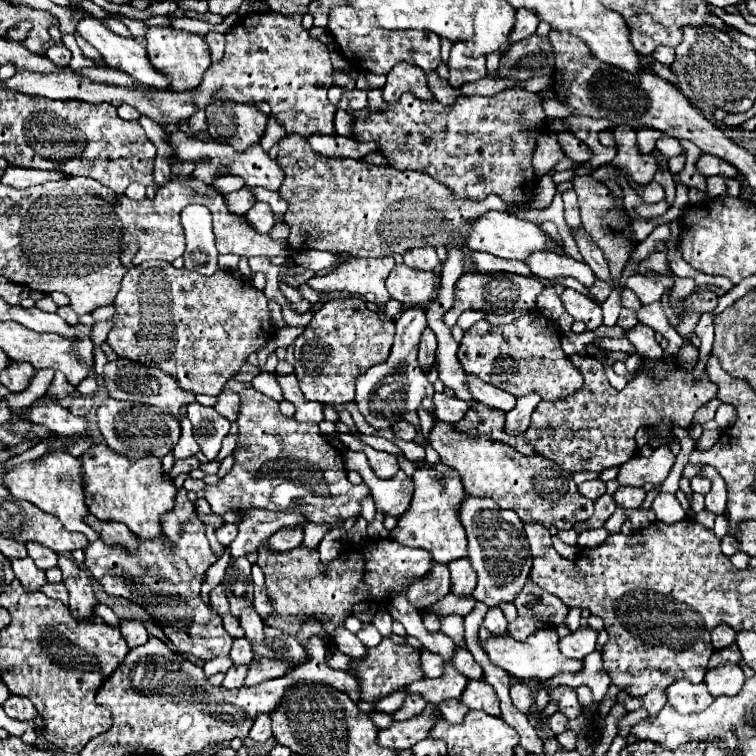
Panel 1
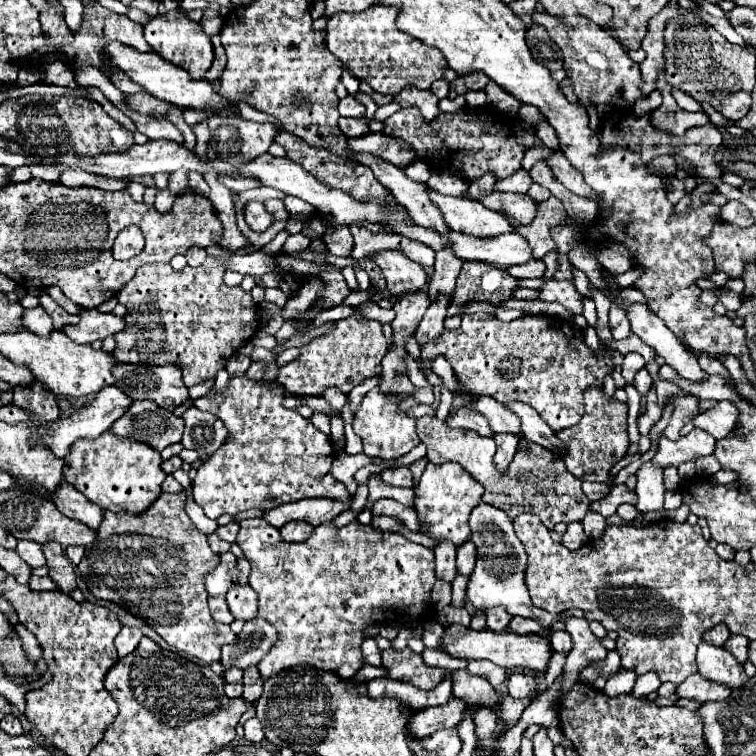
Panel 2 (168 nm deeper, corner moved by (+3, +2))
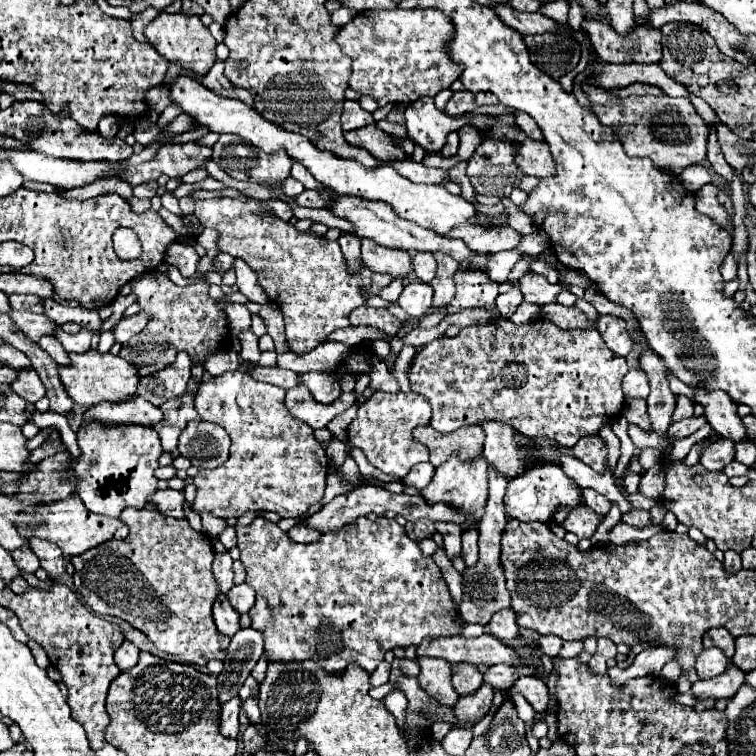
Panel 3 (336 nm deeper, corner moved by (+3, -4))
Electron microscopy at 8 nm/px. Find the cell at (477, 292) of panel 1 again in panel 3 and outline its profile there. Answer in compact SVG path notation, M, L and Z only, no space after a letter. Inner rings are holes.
M463 270L455 272L457 294L447 306L449 314L459 312L461 308L493 308L499 294L499 284L493 282L483 270Z

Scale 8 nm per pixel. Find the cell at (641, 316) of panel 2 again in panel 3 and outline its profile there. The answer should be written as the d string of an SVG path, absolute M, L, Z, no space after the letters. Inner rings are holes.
M695 388L695 402L705 408L707 422L723 436L733 442L745 438L745 426L737 414L737 404L725 396L725 392L705 392L705 388Z

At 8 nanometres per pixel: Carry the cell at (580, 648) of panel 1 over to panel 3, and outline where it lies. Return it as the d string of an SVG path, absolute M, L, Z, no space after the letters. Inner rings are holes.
M549 634L549 636L541 636L539 644L541 644L541 648L543 648L543 654L547 654L547 656L557 656L559 650L561 650L561 646L563 646L563 640L561 640L559 636Z

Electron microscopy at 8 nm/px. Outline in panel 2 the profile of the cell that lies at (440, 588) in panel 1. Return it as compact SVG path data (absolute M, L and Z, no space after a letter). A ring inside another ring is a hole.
M441 540L435 544L433 552L435 552L435 564L437 564L437 578L451 582L457 576L457 568L455 568L457 548L449 540Z

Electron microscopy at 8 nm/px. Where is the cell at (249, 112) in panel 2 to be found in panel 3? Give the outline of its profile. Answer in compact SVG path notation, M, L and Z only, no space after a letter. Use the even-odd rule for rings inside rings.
M217 60L215 66L203 76L203 84L211 90L211 92L217 92L219 96L229 96L229 98L237 98L237 100L243 100L245 104L253 106L253 96L247 92L247 90L241 90L237 86L233 86L225 74L223 74L223 66L225 62L223 60Z

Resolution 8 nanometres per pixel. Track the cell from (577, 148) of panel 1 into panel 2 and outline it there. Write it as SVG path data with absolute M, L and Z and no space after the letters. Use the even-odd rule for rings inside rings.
M541 120L541 122L535 124L535 136L537 136L545 146L557 150L557 134L553 134L553 128L551 128L545 120Z

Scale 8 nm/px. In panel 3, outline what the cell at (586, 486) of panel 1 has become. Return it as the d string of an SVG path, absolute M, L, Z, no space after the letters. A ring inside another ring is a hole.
M585 488L583 490L583 496L585 496L585 504L591 508L591 510L595 510L597 514L607 514L609 512L609 508L611 508L611 502L605 498L605 496L601 496L599 492L595 492L595 490L591 490L591 488Z

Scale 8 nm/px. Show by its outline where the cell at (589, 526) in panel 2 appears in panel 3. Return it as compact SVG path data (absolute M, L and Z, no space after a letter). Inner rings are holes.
M617 522L609 530L609 542L613 542L613 544L627 544L627 540L645 540L645 538L651 538L651 536L655 536L659 532L663 532L663 528L655 528L655 526L631 528L631 526L625 526L623 522Z

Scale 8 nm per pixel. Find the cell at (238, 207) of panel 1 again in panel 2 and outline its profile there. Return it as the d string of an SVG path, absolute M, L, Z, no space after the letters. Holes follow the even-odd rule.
M261 186L261 188L247 190L247 192L239 192L237 202L239 202L241 206L245 206L247 202L253 202L253 200L257 200L257 202L265 202L265 200L269 200L269 198L279 198L279 200L283 200L285 196L287 196L287 194L285 194L285 192L281 192L281 190Z

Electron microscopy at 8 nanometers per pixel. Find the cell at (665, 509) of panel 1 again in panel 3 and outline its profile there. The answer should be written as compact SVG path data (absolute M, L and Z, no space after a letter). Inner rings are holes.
M661 464L649 468L639 484L639 492L643 496L649 496L651 500L661 500L661 488L665 488L665 470Z

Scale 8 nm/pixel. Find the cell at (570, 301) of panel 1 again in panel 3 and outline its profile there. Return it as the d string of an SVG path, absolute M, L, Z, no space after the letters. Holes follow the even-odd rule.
M537 274L521 276L519 278L519 288L521 288L523 296L525 296L525 302L537 304L537 306L555 302L559 292L563 290L563 286L559 282L557 284L549 284L545 280L545 276L537 276Z

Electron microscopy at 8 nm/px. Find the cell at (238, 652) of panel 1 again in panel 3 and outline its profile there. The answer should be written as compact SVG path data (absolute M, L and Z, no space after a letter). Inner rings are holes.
M249 696L247 700L243 700L243 712L247 714L247 718L251 720L251 724L259 724L261 722L261 714L259 714L259 704L257 704L257 696Z

